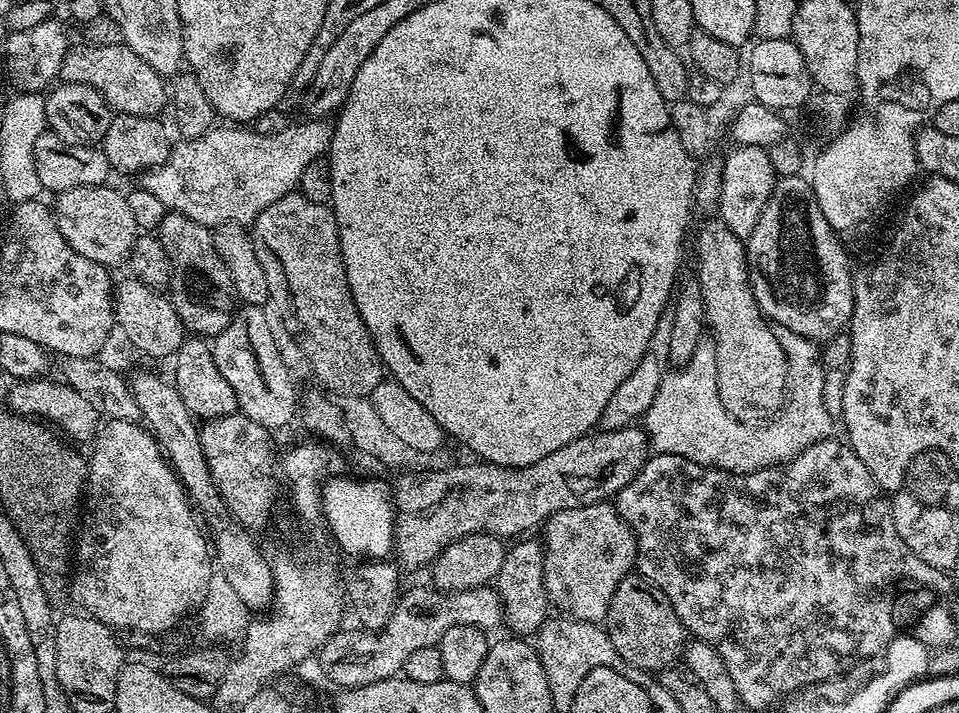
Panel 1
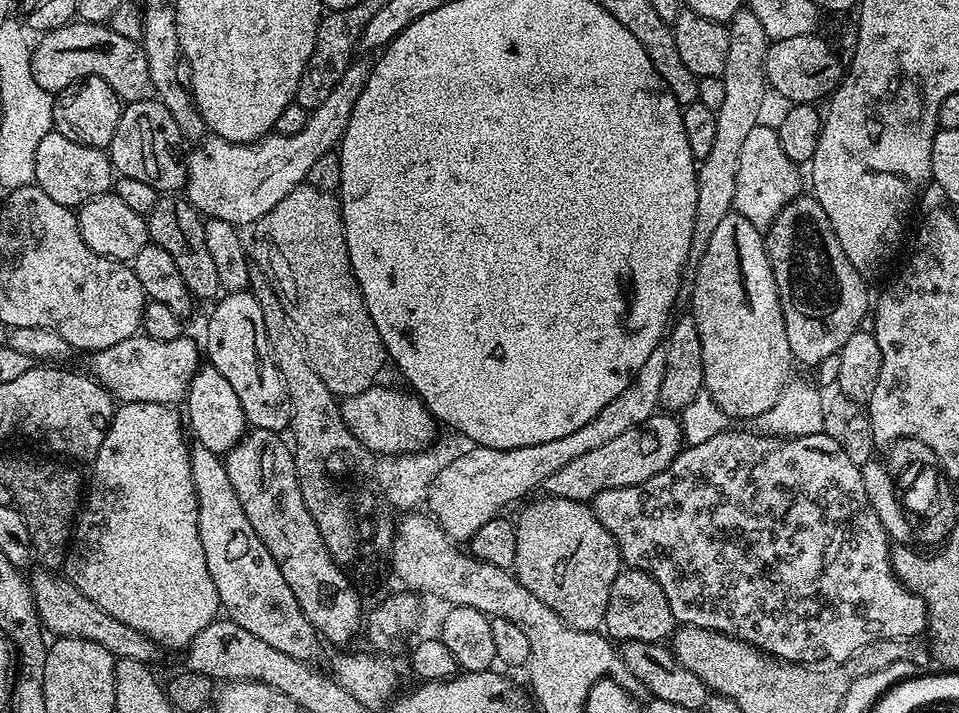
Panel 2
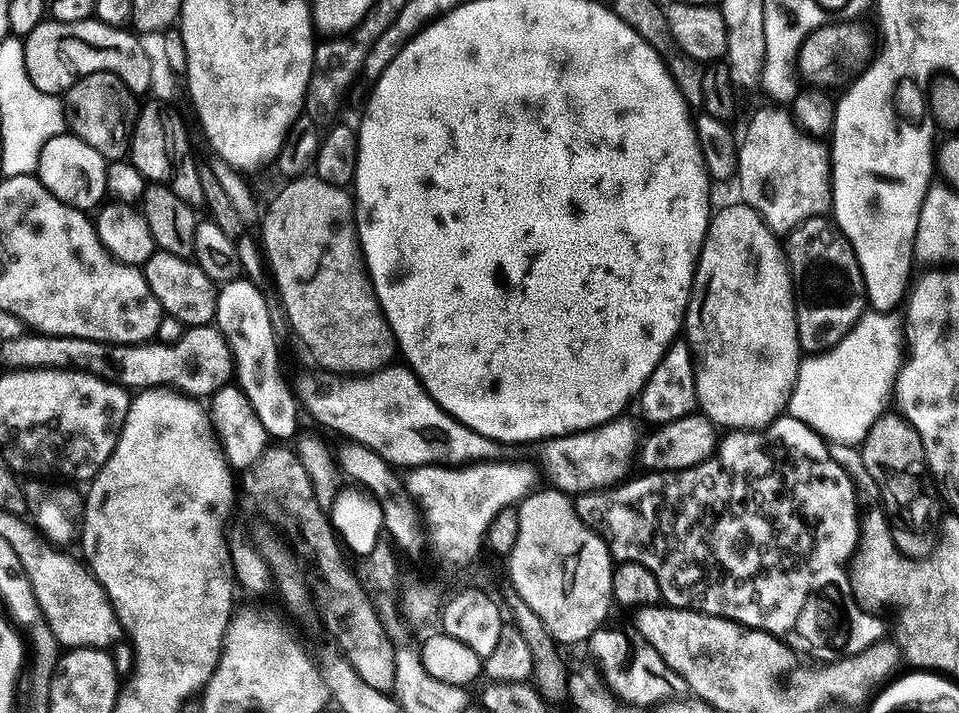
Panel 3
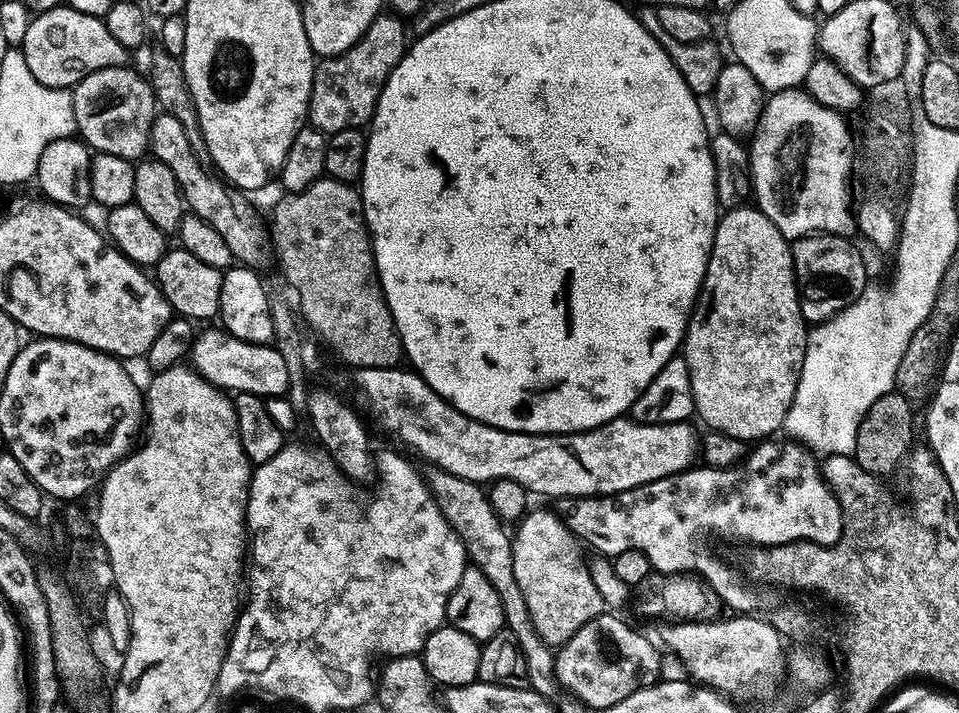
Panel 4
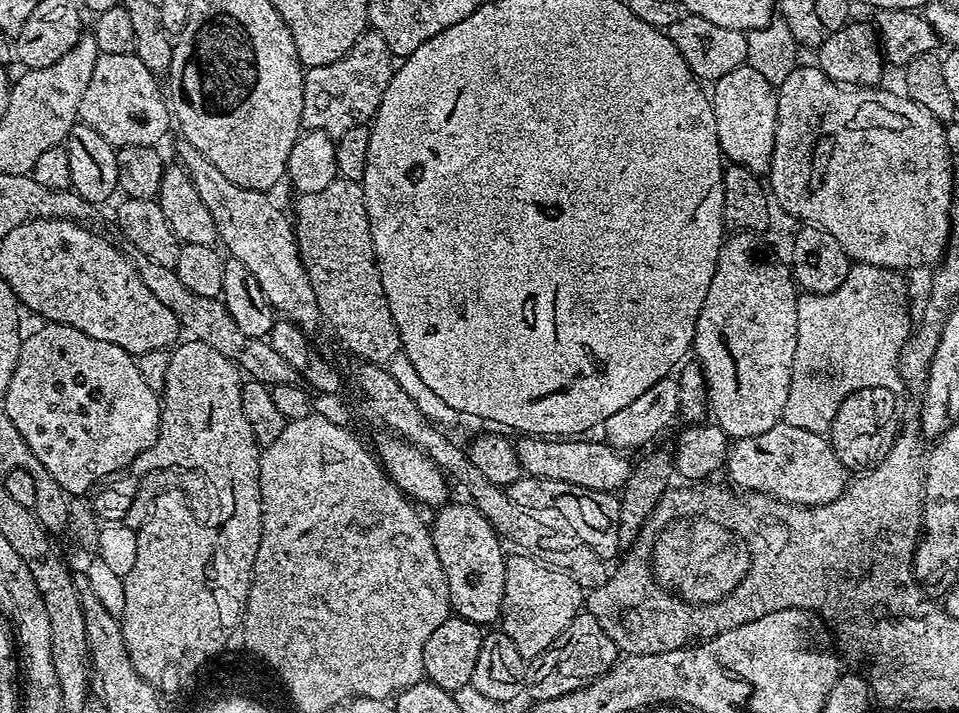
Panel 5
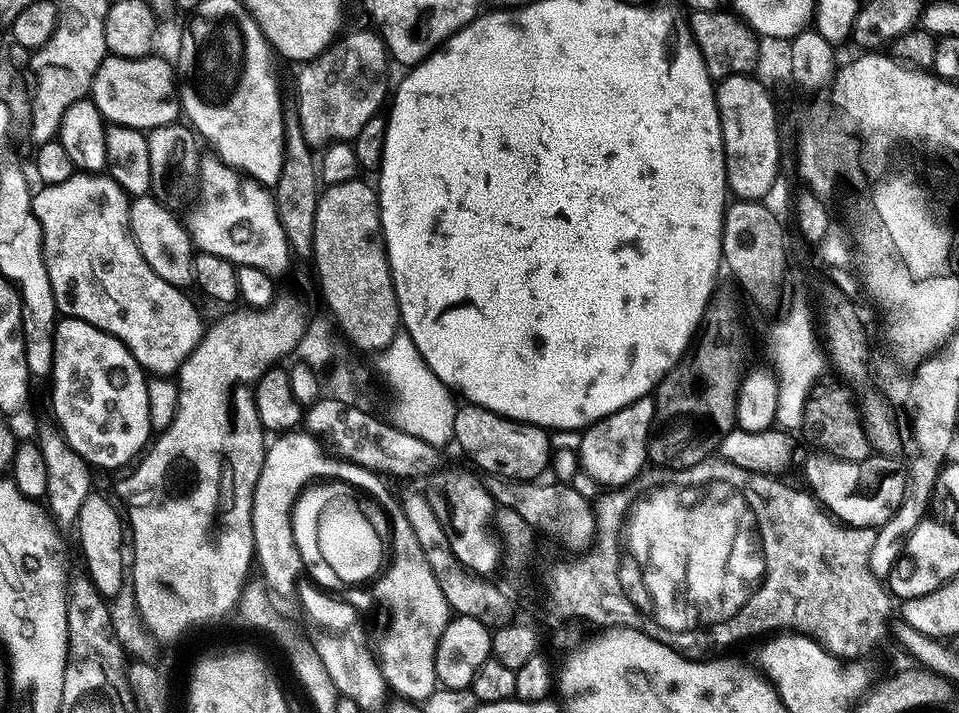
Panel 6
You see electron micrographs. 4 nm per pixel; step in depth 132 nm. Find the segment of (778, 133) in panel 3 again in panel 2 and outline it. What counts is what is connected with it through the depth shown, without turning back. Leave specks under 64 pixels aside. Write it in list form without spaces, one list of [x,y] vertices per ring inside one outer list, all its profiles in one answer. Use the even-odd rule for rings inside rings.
[[[761,122],[756,125],[756,128],[754,130],[750,130],[750,135],[746,137],[746,143],[742,145],[742,155],[738,158],[738,174],[736,175],[736,181],[734,182],[734,202],[732,203],[732,207],[734,211],[736,211],[742,218],[746,218],[746,222],[750,222],[754,227],[766,230],[769,228],[770,225],[774,222],[774,218],[777,214],[783,210],[783,208],[786,207],[788,203],[790,203],[795,196],[801,195],[802,188],[800,188],[800,172],[801,170],[798,167],[798,164],[794,161],[792,161],[790,158],[786,156],[784,151],[782,150],[782,146],[778,142],[778,134],[776,133],[776,128],[770,126],[770,128],[767,128],[767,123]]]

